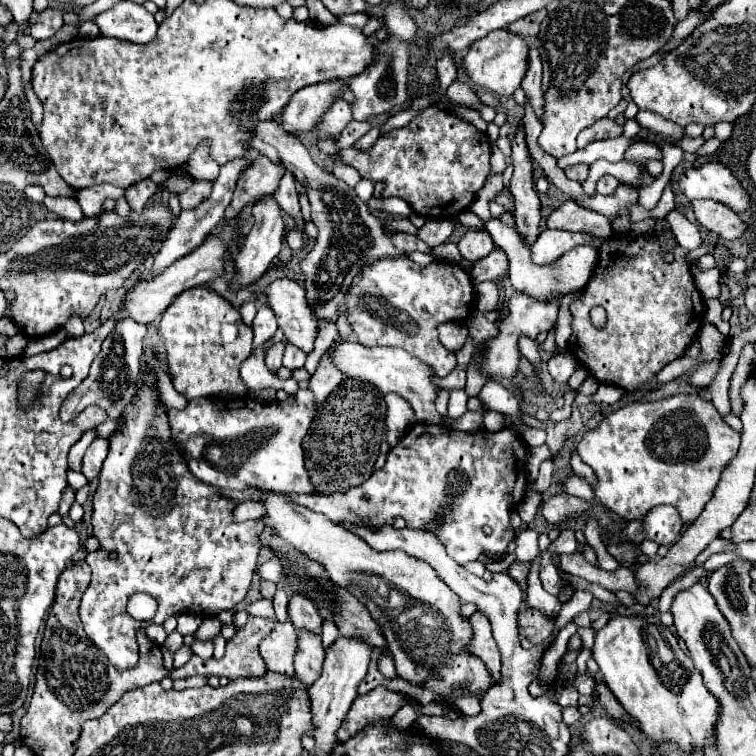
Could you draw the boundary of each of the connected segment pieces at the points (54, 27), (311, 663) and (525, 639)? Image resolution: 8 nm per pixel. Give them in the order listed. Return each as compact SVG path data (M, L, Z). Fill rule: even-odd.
M46 9L38 15L36 23L32 25L32 37L36 41L42 41L42 39L50 39L60 27L62 27L62 11L58 9Z
M298 631L298 653L294 659L294 675L300 679L304 689L308 689L320 675L322 663L324 663L324 647L322 647L322 637L314 635L310 631Z
M526 607L518 615L520 623L520 643L524 649L530 649L542 641L546 641L552 635L554 619L542 615L538 609Z

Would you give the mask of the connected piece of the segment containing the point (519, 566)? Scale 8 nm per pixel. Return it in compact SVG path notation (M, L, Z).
M512 563L508 567L508 573L516 579L516 583L520 583L520 587L524 587L524 599L526 599L526 577L530 573L530 563Z

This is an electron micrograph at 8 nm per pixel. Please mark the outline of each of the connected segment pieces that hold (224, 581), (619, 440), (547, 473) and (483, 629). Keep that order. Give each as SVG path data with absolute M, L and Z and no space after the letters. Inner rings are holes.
M146 369L142 371L136 399L132 405L124 409L120 417L122 425L108 437L110 451L104 459L100 471L100 483L94 493L94 515L92 527L94 537L102 543L98 551L86 555L86 563L92 569L92 581L82 595L80 603L80 619L84 623L86 635L96 643L98 649L106 653L110 663L116 669L132 669L138 663L138 641L136 631L146 627L148 623L136 621L128 615L126 603L134 593L148 593L158 601L158 613L150 623L162 625L170 615L180 613L196 613L202 617L218 615L220 611L234 609L244 597L252 583L260 533L264 531L264 523L260 521L244 521L238 523L232 519L232 511L236 507L234 499L220 495L214 487L200 483L184 463L180 449L170 439L170 427L166 417L166 405L160 403L160 393L156 387L156 375ZM154 503L176 503L172 507L160 509ZM110 553L116 553L116 559Z
M680 393L662 401L628 403L584 433L578 455L596 473L596 503L626 521L642 519L656 505L674 505L684 523L702 513L720 471L740 447L740 433L724 423L716 407L698 393Z
M548 459L540 465L540 473L538 473L536 481L528 485L528 491L536 491L536 493L544 495L550 487L550 479L552 479L552 459Z
M476 611L470 617L470 625L472 639L468 643L468 653L480 657L482 663L486 663L488 671L492 671L492 685L496 685L500 681L500 651L492 637L490 623L488 619L484 619L484 615L480 615L480 611Z

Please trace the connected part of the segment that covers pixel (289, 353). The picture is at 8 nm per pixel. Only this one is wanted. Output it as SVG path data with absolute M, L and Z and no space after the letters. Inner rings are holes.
M286 343L284 367L288 367L288 369L300 369L300 367L304 367L304 361L306 361L306 353L300 351L298 347L294 347L292 343Z

